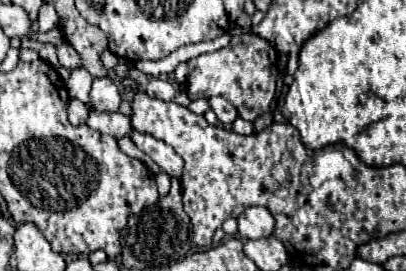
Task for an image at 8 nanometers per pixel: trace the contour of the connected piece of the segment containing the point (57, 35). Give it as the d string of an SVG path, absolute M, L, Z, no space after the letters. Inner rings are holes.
M55 27L55 29L49 31L49 33L37 33L35 39L37 39L37 41L43 41L43 43L53 43L53 45L65 43L65 35L63 35L63 29L61 29L61 27Z

